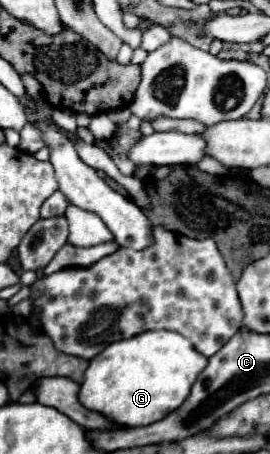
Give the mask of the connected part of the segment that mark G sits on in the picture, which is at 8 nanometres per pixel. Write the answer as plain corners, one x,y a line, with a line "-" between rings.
145,331
129,339
121,339
111,343
107,349
101,351
101,355
95,355
89,361
89,367
85,371
85,379
79,387
79,403
95,411
103,417
107,417
111,423
121,427
143,427
151,425
171,411
175,411
189,395
191,385
195,383
197,375
207,367
209,359
195,351
189,339
175,331

